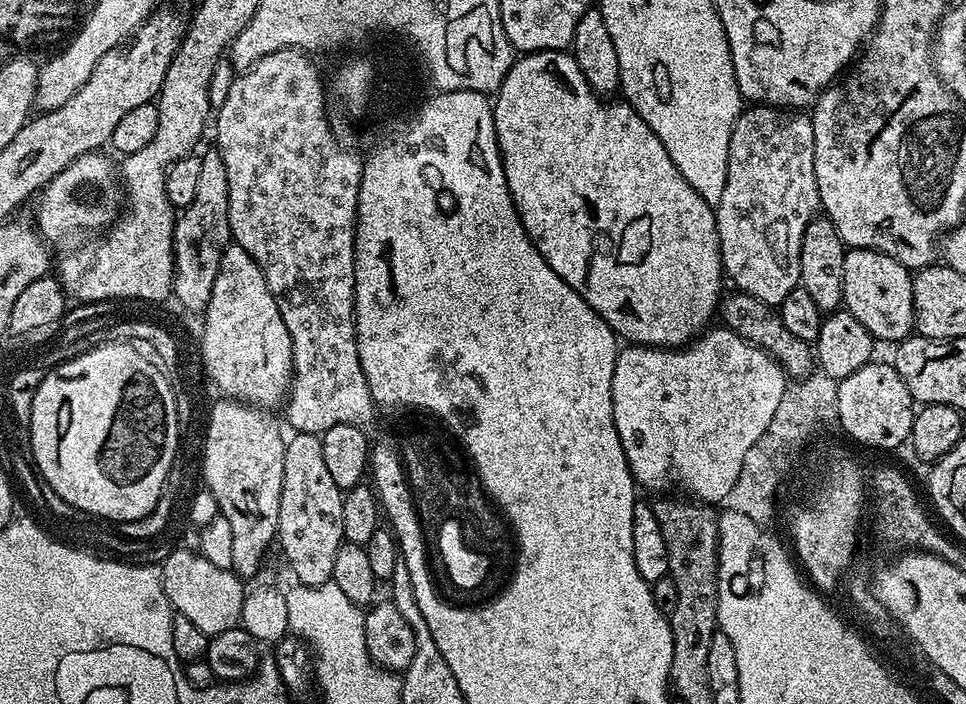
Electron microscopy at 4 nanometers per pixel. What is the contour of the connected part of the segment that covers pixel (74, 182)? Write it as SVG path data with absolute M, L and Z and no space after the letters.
M99 151L82 154L62 170L39 193L40 209L35 227L49 245L60 244L83 232L100 232L112 227L122 212L122 180L118 168Z

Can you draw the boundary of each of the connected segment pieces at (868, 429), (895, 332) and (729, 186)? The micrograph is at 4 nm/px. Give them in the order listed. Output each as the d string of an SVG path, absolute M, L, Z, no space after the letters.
M869 362L862 370L854 370L837 386L839 427L844 427L854 439L868 448L896 448L912 435L914 401L906 382L891 363Z
M865 248L849 249L843 262L843 307L854 314L873 339L896 344L913 333L913 275L889 255Z
M766 104L745 107L730 134L726 186L722 189L722 198L714 206L720 261L724 264L725 277L729 281L732 279L739 291L779 306L782 298L786 298L786 294L799 285L802 234L819 208L818 182L814 178L814 126L811 115Z

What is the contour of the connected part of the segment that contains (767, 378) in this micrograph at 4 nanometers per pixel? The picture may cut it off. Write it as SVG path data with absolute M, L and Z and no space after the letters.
M723 326L709 327L691 344L679 348L621 347L614 362L612 413L633 480L641 489L656 492L652 494L679 490L709 506L723 503L738 480L750 446L770 426L785 385L784 371L774 357Z

